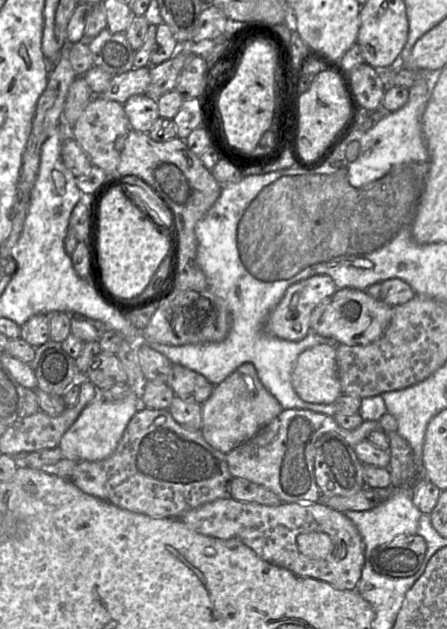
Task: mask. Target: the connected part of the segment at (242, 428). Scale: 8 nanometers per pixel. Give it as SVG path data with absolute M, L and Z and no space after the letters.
M252 363L240 365L224 381L214 386L210 397L201 405L201 433L216 450L228 454L231 450L254 437L283 410L258 378Z

